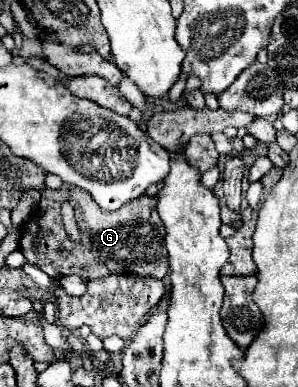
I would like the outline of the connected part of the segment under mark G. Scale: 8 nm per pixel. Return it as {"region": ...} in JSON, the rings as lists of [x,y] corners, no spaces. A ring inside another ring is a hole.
{"region":[[[62,186],[60,190],[44,190],[36,214],[22,228],[20,248],[26,260],[46,272],[50,278],[76,274],[84,280],[96,280],[112,272],[164,278],[168,274],[168,254],[164,246],[164,224],[156,210],[156,198],[140,196],[120,210],[108,212],[98,208],[86,190],[78,186]],[[64,200],[74,204],[76,222],[82,232],[82,244],[74,244],[62,226],[60,206]]]}

